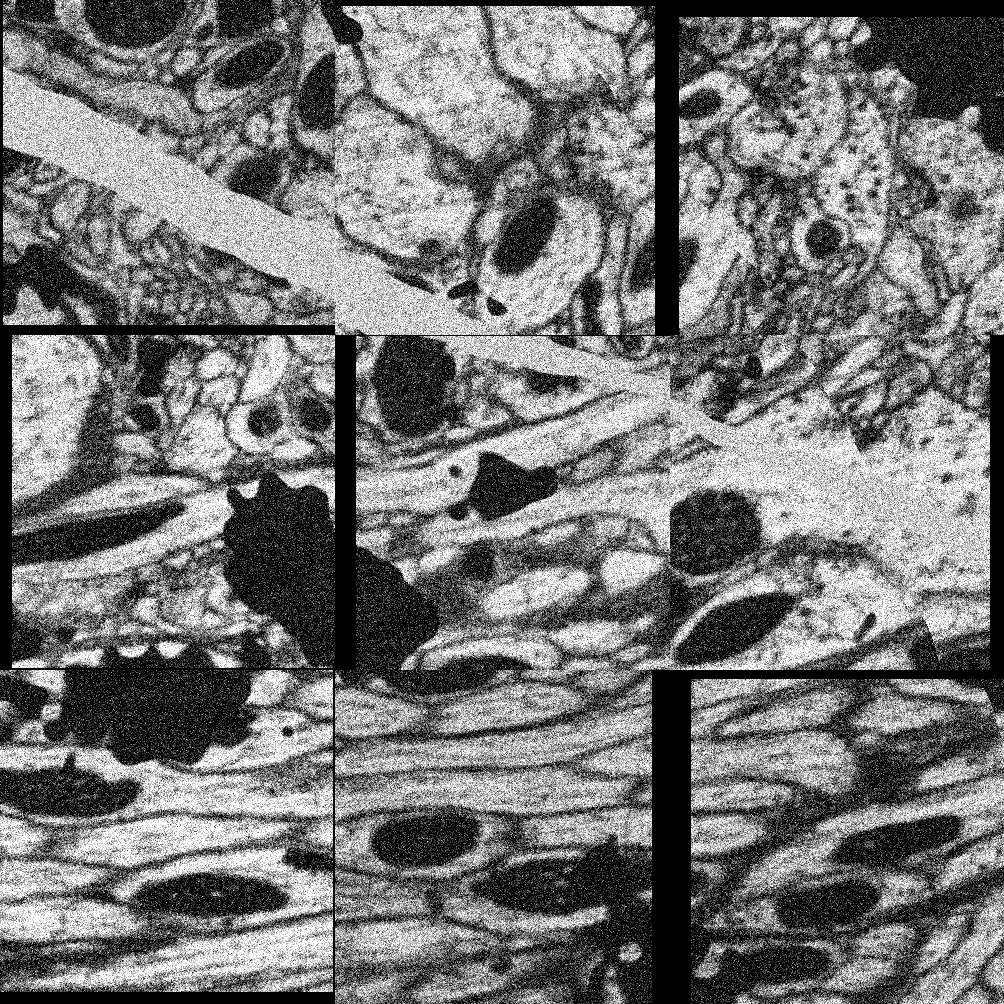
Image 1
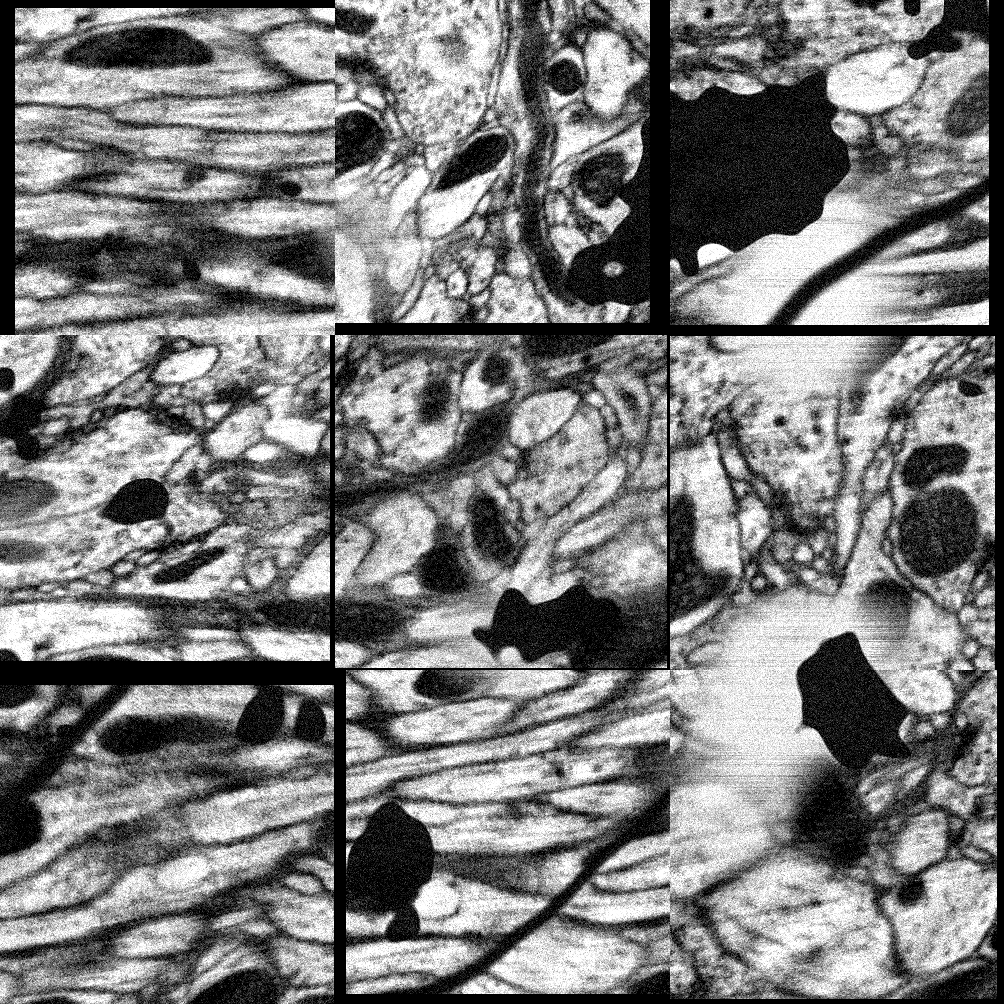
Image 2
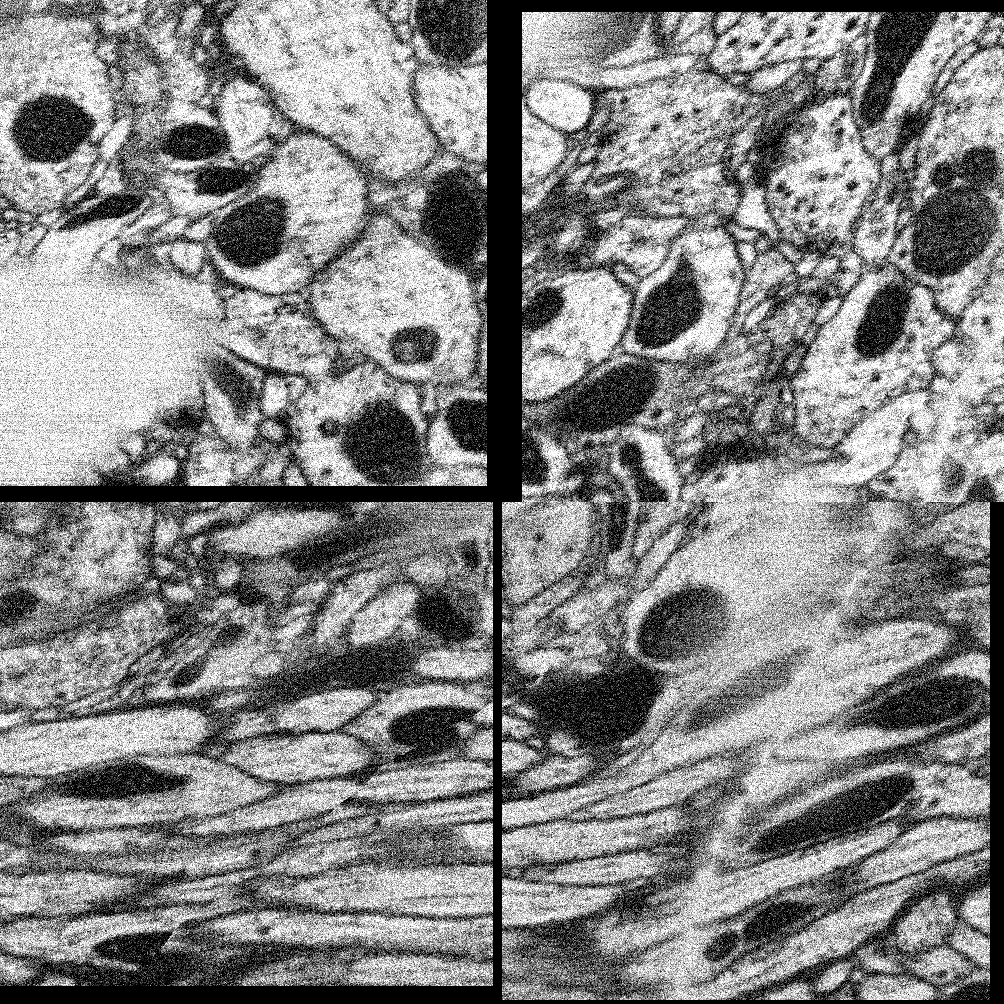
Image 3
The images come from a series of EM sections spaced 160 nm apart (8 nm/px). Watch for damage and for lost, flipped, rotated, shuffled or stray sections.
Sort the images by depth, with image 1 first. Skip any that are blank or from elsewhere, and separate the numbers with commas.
1, 3, 2

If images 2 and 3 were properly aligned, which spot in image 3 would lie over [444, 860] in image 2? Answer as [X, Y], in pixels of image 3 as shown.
[346, 924]

